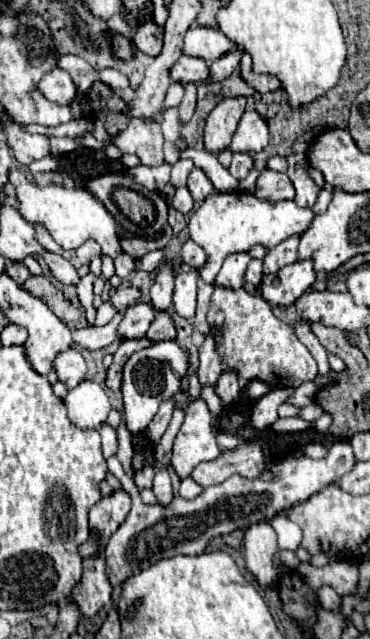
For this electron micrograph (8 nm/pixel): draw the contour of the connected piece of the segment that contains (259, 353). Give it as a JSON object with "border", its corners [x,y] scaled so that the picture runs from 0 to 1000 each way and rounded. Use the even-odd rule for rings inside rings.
{"border":[[[578,446],[568,484],[568,512],[595,512],[595,552],[616,574],[643,577],[659,593],[708,593],[735,606],[805,606],[822,596],[849,596],[859,574],[838,549],[800,531],[789,512],[757,502],[714,465],[665,459],[659,452],[616,452]]]}

